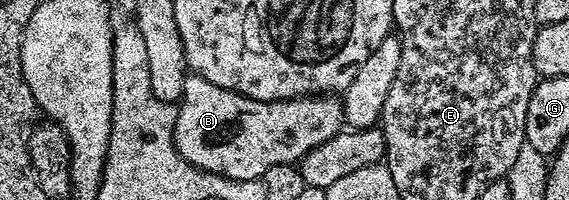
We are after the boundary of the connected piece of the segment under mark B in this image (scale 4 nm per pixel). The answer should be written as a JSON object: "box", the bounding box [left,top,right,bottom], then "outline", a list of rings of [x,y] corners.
{"box":[175,73,343,182],"outline":[[[188,73],[183,79],[183,92],[177,103],[175,112],[175,150],[189,164],[193,164],[198,170],[207,170],[210,174],[224,174],[226,178],[233,180],[245,180],[246,182],[254,182],[262,179],[263,174],[269,168],[273,168],[273,164],[295,164],[304,155],[308,154],[317,144],[323,144],[325,140],[329,140],[334,134],[339,133],[343,121],[343,103],[335,96],[308,96],[305,98],[282,98],[276,102],[266,102],[265,100],[253,100],[244,94],[238,94],[232,90],[225,88],[217,88],[217,84],[209,84],[209,80],[205,80],[201,76]]]}

